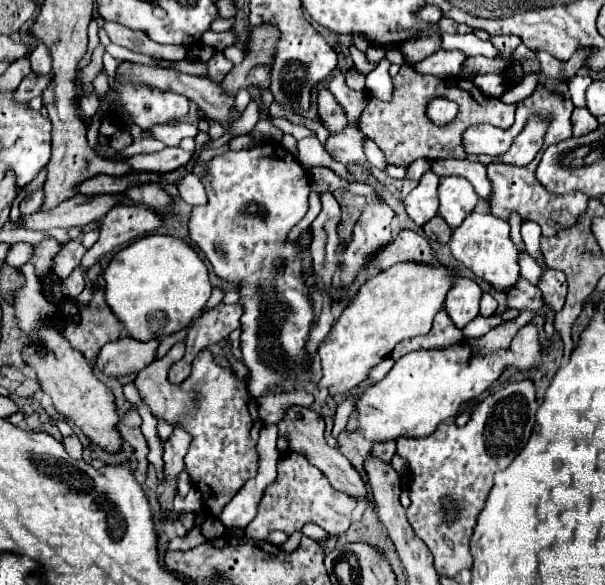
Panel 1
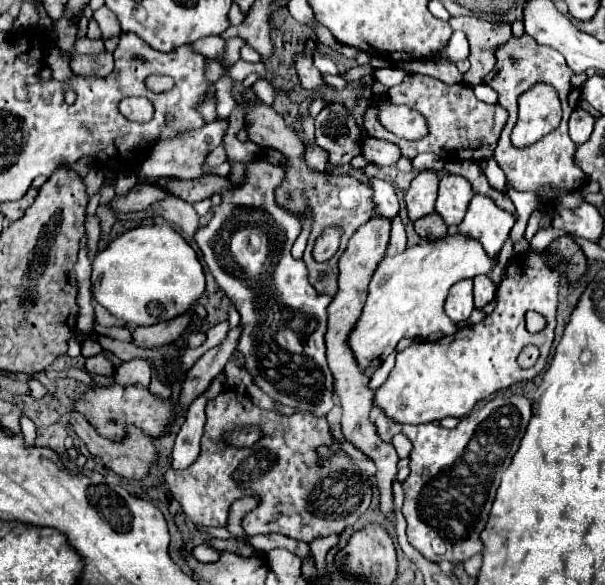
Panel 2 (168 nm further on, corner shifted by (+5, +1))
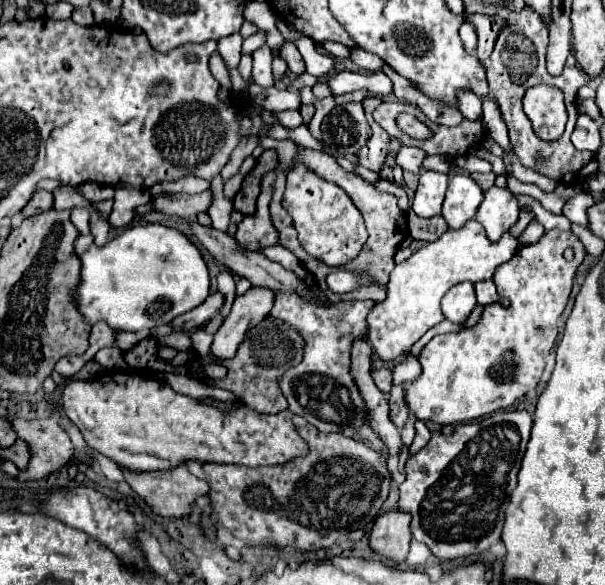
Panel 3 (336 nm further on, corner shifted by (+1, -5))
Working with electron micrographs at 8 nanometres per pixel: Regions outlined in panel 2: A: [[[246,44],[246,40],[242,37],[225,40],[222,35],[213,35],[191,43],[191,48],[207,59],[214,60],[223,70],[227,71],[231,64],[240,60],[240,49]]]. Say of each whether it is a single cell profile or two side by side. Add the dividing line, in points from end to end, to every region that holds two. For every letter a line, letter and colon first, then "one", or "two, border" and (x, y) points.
A: two, border (226, 40), (222, 59), (229, 66)

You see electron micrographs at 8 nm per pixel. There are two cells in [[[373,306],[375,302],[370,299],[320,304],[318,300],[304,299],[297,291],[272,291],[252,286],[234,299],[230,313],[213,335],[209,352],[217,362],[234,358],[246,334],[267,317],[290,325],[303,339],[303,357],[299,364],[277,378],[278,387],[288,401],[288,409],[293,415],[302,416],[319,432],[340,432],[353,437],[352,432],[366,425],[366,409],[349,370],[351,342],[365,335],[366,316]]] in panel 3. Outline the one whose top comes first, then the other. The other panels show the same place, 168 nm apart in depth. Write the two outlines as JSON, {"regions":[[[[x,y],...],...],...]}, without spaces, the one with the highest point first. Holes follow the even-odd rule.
{"regions":[[[[252,286],[245,294],[237,295],[230,313],[213,335],[210,355],[217,362],[234,358],[246,334],[268,317],[273,304],[274,291],[269,288]]],[[[274,291],[274,304],[271,306],[271,321],[281,321],[299,332],[303,339],[303,357],[301,362],[291,367],[285,374],[279,375],[277,384],[284,398],[288,401],[288,409],[293,415],[302,416],[319,432],[340,432],[346,437],[353,437],[352,432],[360,430],[366,425],[366,409],[364,401],[359,394],[354,379],[350,374],[351,342],[355,338],[363,337],[367,331],[366,316],[375,306],[374,300],[350,300],[335,303],[320,304],[318,300],[304,299],[297,291]]]]}

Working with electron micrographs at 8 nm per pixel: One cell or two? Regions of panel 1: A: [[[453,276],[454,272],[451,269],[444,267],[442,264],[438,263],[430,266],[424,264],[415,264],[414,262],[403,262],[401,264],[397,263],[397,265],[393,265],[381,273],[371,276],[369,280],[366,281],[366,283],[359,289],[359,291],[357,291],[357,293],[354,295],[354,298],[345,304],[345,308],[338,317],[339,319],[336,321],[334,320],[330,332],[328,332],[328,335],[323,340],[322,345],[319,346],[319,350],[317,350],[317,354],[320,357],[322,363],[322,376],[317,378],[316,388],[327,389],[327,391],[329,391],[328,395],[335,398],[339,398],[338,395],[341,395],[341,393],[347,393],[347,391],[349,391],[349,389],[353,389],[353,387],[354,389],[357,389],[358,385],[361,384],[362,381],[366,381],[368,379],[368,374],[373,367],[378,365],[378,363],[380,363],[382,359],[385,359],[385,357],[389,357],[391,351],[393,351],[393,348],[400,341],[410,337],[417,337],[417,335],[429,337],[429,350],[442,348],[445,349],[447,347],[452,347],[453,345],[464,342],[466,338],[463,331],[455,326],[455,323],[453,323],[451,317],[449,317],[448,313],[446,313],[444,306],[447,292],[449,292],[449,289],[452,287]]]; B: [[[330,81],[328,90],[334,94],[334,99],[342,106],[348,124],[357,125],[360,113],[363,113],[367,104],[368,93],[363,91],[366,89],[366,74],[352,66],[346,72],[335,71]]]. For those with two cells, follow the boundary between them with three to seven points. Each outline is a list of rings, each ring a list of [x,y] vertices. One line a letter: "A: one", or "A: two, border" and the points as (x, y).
A: two, border (443, 305), (434, 315), (429, 330), (422, 335)
B: two, border (346, 72), (344, 74), (344, 82), (352, 90), (363, 92)

